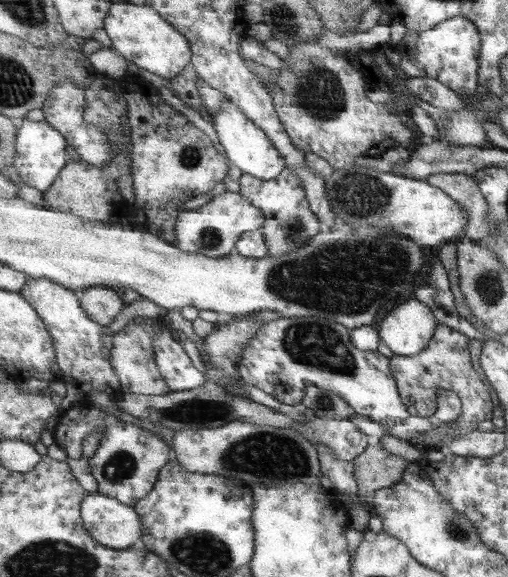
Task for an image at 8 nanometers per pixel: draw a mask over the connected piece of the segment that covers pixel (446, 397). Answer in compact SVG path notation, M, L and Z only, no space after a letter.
M301 316L301 317L280 317L275 321L271 321L269 323L265 323L262 325L261 333L259 336L255 337L249 344L248 347L244 350L244 359L238 364L238 369L240 372L240 376L246 384L252 384L257 388L261 388L267 392L267 394L271 394L284 402L285 404L295 405L301 407L301 402L303 397L306 396L306 390L308 386L315 385L323 390L328 390L334 392L344 398L347 401L349 406L354 408L354 412L360 414L361 416L367 416L373 420L373 422L379 423L383 428L385 428L391 436L397 437L401 440L411 441L416 436L423 434L429 430L434 430L435 428L439 428L443 426L445 423L452 423L457 420L459 416L461 416L461 400L459 400L459 395L454 390L447 389L439 389L438 390L438 409L435 411L435 414L430 417L420 417L419 415L414 415L410 413L410 410L407 408L406 403L402 401L401 391L398 390L398 381L397 378L394 377L393 370L390 367L390 358L387 356L383 356L378 351L367 351L361 350L354 344L353 338L351 338L352 329L347 328L343 323L335 322L328 318L316 317L316 316Z

